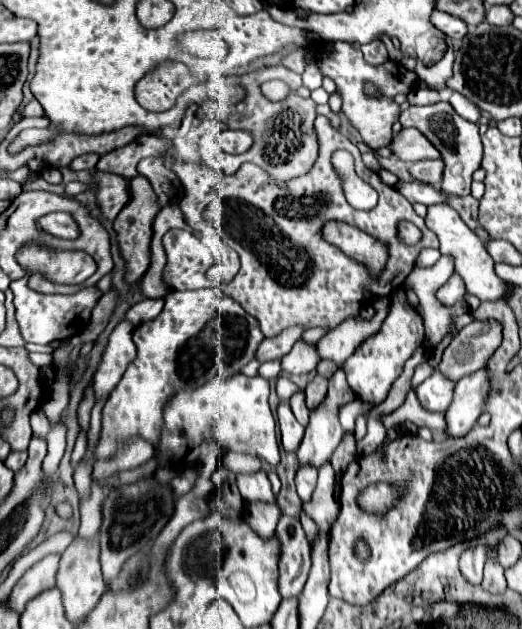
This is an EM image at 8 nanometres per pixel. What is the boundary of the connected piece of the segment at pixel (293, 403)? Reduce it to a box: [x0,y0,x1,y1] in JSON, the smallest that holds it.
[289,392,309,426]

